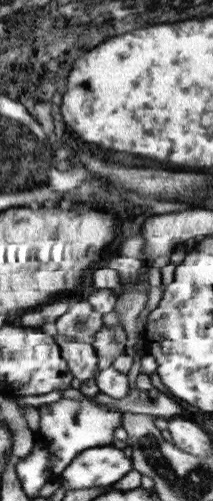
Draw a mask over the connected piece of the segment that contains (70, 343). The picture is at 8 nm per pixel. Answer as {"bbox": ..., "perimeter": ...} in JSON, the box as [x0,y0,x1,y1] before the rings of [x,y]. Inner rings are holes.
{"bbox":[55,335,97,383],"perimeter":[[[55,335],[57,345],[61,347],[62,358],[70,368],[70,372],[80,383],[91,382],[96,375],[97,356],[93,347],[89,344],[79,343],[73,338]]]}

